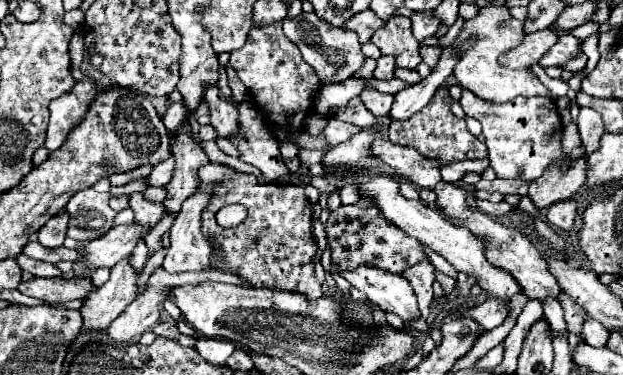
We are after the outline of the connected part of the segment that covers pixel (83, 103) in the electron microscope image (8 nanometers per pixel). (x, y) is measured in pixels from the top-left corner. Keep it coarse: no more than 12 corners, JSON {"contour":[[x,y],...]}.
{"contour":[[90,78],[50,102],[44,148],[54,152],[82,120],[98,86]]}

